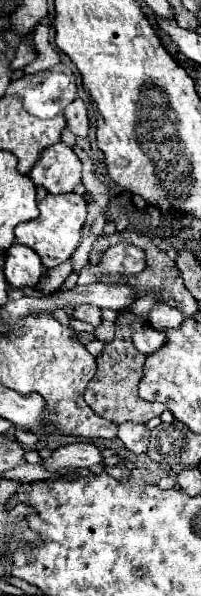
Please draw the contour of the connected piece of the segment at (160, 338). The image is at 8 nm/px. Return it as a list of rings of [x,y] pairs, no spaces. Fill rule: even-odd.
[[[144,326],[142,330],[134,332],[132,340],[134,340],[134,346],[142,354],[150,356],[150,352],[158,352],[158,348],[162,348],[162,344],[166,344],[166,334],[160,330],[154,330],[152,326]]]

